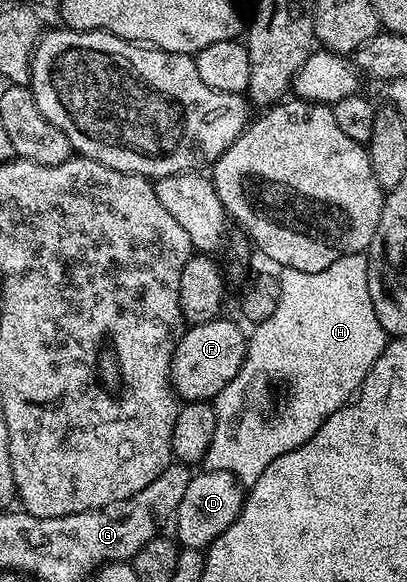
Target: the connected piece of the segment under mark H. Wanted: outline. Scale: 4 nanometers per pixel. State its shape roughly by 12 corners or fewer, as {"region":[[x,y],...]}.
{"region":[[368,258],[280,269],[207,468],[251,487],[390,340]]}

